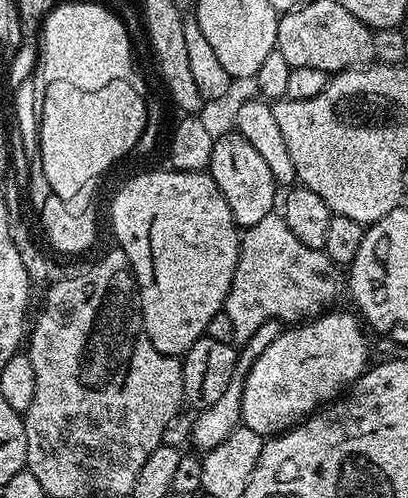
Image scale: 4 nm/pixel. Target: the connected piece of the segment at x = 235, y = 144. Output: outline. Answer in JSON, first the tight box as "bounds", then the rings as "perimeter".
{"bounds":[209,133,277,229],"perimeter":[[[238,133],[219,135],[213,145],[213,155],[209,174],[211,180],[221,189],[225,201],[229,205],[229,213],[233,213],[235,226],[246,229],[257,225],[265,216],[272,214],[277,207],[277,184],[273,173],[265,166],[265,160],[257,154],[257,149],[245,141]]]}

